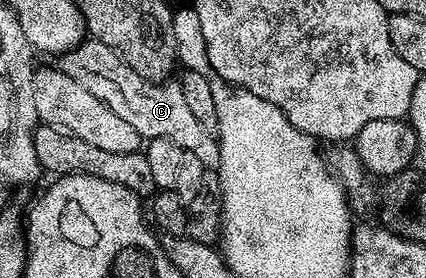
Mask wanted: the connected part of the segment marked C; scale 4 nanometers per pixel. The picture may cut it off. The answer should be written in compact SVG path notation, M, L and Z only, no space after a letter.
M87 40L75 49L67 52L58 59L58 69L65 72L65 76L73 76L81 88L93 92L97 100L109 104L121 120L126 120L132 128L145 140L164 137L172 141L184 152L197 156L205 168L215 168L219 165L219 143L216 135L207 130L201 120L193 117L193 112L185 105L185 96L181 93L178 80L152 80L133 72L133 68L126 66L105 44L94 40Z

